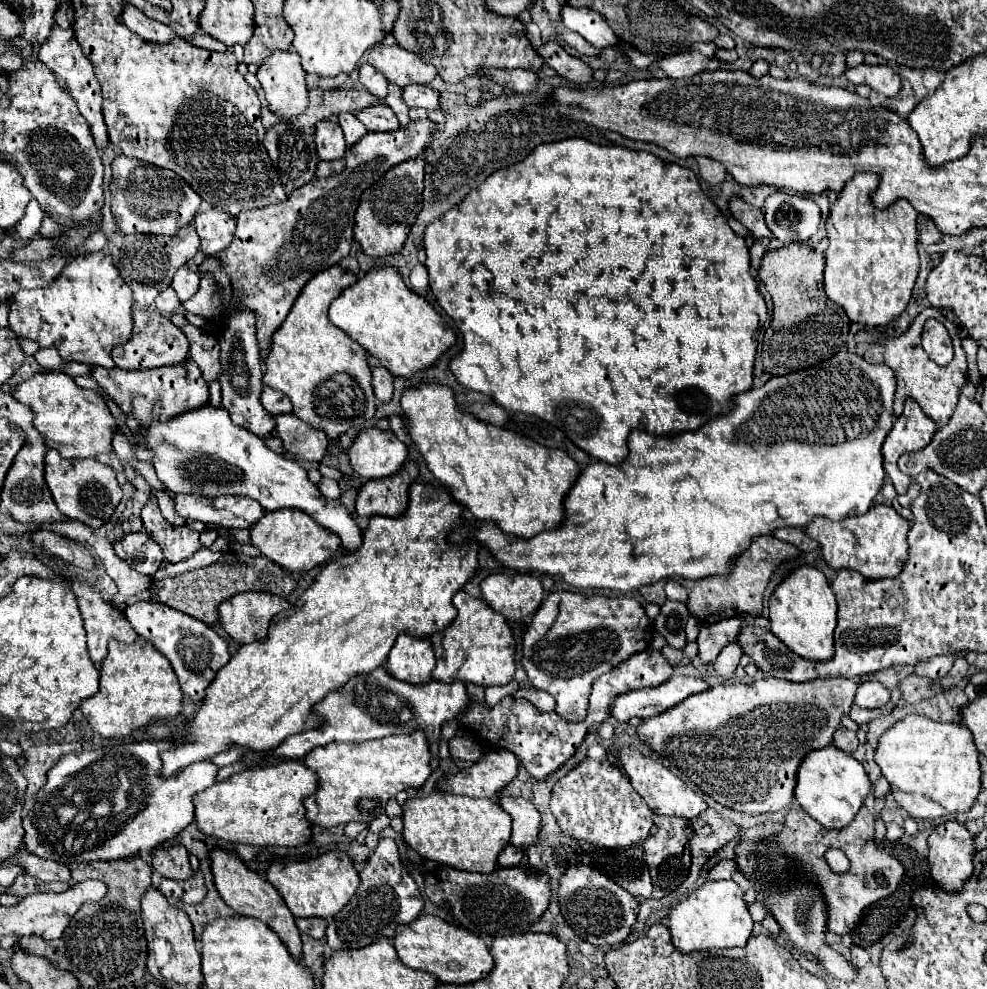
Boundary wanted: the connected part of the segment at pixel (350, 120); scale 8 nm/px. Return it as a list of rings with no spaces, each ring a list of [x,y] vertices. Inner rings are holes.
[[[342,113],[340,115],[340,127],[344,131],[344,137],[346,137],[348,145],[354,145],[356,141],[360,141],[368,133],[366,127],[352,113]]]

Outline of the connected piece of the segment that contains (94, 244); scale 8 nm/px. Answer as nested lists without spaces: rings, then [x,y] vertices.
[[[94,231],[94,233],[88,237],[88,241],[84,243],[84,249],[86,249],[86,251],[100,251],[106,241],[108,241],[108,239],[106,239],[104,231]]]

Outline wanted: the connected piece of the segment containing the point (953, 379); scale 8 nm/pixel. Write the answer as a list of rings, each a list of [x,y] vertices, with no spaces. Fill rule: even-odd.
[[[928,307],[928,309],[922,309],[916,319],[912,321],[912,325],[908,327],[906,333],[902,333],[900,337],[896,339],[890,339],[890,341],[884,341],[884,343],[876,343],[876,345],[870,345],[868,351],[864,353],[864,359],[868,363],[884,363],[888,367],[894,369],[896,373],[896,397],[894,397],[894,415],[902,415],[902,405],[904,405],[904,399],[906,397],[912,397],[918,401],[918,405],[922,407],[922,411],[926,413],[926,417],[930,417],[936,427],[942,427],[948,423],[948,419],[952,417],[954,413],[954,407],[956,407],[956,401],[958,401],[958,391],[960,387],[964,385],[964,381],[968,379],[968,367],[966,367],[966,359],[964,359],[964,349],[960,347],[960,335],[956,331],[956,327],[952,325],[952,321],[940,313],[938,309],[934,307]],[[926,319],[938,319],[944,323],[944,327],[948,329],[950,337],[952,337],[952,343],[954,343],[954,359],[950,361],[950,365],[946,367],[940,367],[936,365],[928,355],[926,351],[922,349],[920,345],[920,333],[922,333],[922,327],[926,323]],[[964,371],[966,371],[966,377],[964,377]]]

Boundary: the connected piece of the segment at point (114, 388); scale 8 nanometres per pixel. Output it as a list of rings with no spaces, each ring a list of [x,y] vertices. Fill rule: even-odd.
[[[184,361],[182,365],[168,365],[158,369],[106,369],[106,367],[94,367],[92,377],[98,381],[98,385],[118,403],[118,407],[126,415],[134,415],[136,419],[146,425],[146,421],[160,419],[166,421],[178,413],[184,413],[188,409],[196,409],[198,405],[208,403],[208,383],[202,377],[202,369],[192,361]]]

